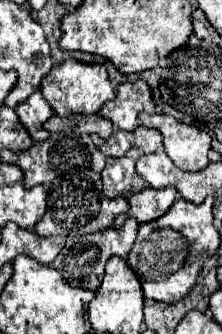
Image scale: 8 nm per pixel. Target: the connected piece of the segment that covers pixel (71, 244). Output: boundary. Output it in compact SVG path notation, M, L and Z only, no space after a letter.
M127 218L127 222L123 224L123 228L115 230L115 228L107 228L95 234L83 234L83 236L67 236L65 246L61 248L59 256L53 260L53 268L61 272L61 276L77 288L87 288L87 290L97 290L101 286L103 274L105 274L105 264L111 256L121 256L127 258L131 246L137 240L137 228L139 224L135 222L135 218Z

